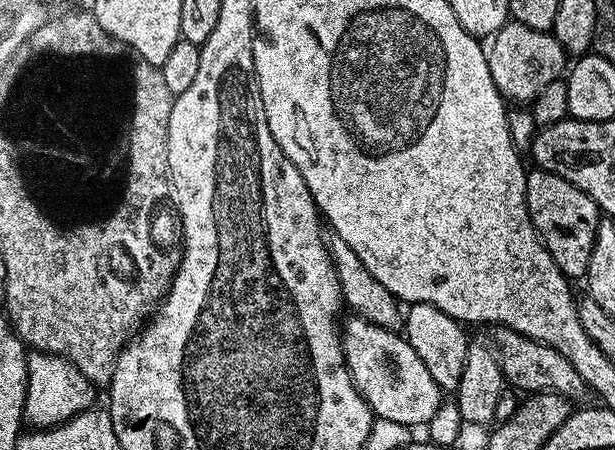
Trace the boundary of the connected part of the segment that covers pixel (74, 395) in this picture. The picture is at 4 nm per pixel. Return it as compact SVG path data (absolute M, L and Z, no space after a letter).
M32 351L27 358L28 388L24 402L25 420L39 430L56 427L94 405L95 386L69 360Z

